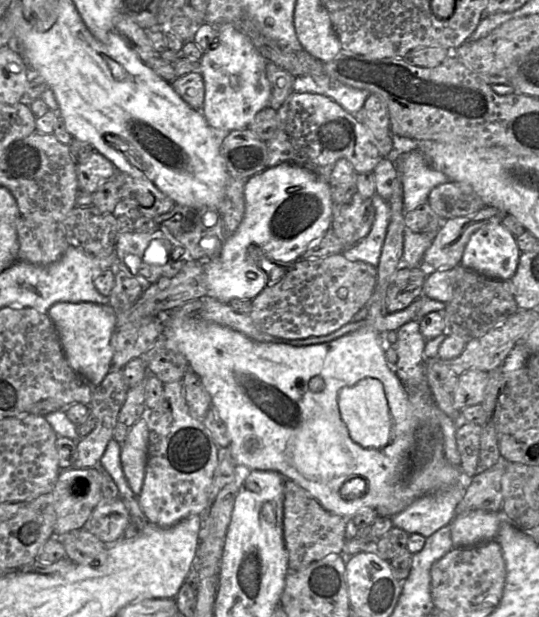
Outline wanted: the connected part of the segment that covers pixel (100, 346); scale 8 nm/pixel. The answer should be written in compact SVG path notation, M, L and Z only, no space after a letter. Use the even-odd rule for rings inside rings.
M57 302L49 308L47 315L55 325L69 366L91 386L98 386L111 368L113 350L110 340L116 330L116 312L110 305Z

